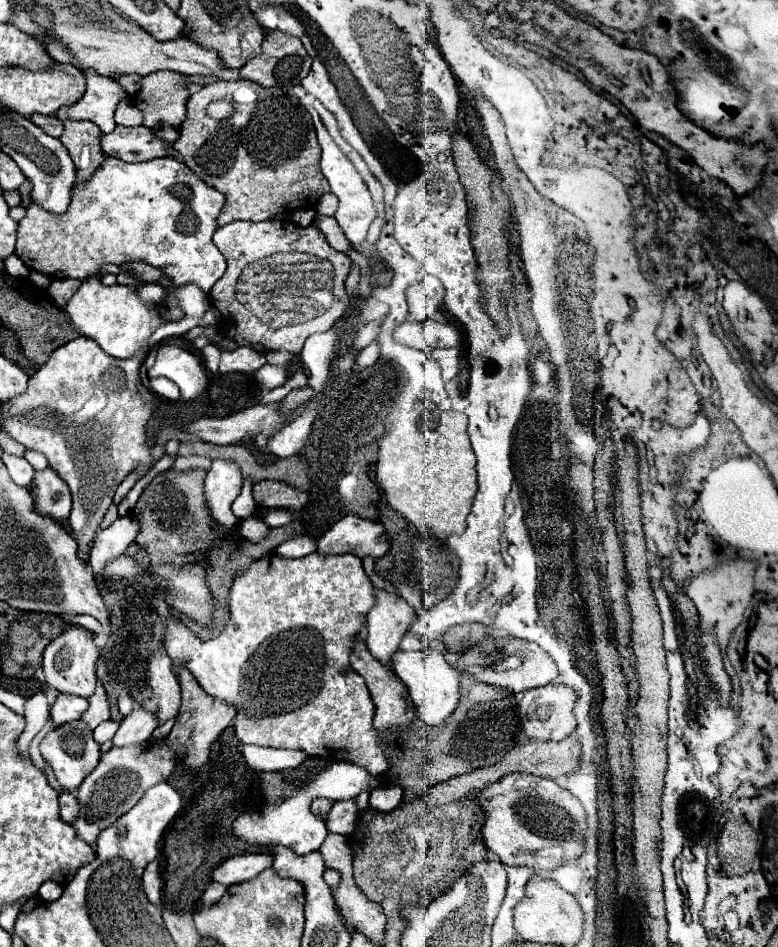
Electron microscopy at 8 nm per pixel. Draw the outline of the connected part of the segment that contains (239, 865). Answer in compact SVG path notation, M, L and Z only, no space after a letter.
M268 853L236 855L236 857L224 861L212 873L212 879L230 887L230 885L236 885L236 883L244 883L248 879L254 879L256 875L260 875L268 867L272 867L272 855L268 855Z

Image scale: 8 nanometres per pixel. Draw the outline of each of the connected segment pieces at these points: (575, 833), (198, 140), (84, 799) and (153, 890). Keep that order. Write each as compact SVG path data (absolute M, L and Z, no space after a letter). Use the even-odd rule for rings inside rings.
M510 773L480 793L480 807L486 811L484 845L506 865L528 865L536 871L554 869L582 853L582 835L586 831L584 809L576 797L550 779Z
M238 79L238 81L214 81L212 85L206 85L204 89L198 89L190 99L188 99L188 105L186 105L186 121L184 125L180 125L180 139L172 145L174 149L174 155L176 159L180 159L184 165L188 165L188 169L192 169L206 185L210 187L216 187L220 193L226 195L226 203L224 203L224 209L220 211L220 217L216 219L218 221L218 227L226 225L226 223L232 223L232 221L266 221L266 219L272 219L280 213L288 213L296 207L306 207L308 205L308 197L310 197L310 209L316 209L316 203L318 199L330 191L328 187L328 181L324 179L324 175L320 173L320 145L316 141L316 131L314 131L314 125L312 125L312 119L310 119L310 113L300 105L300 101L292 95L286 95L282 89L276 89L276 87L270 87L270 89L262 89L260 85L252 83L252 81L244 81L244 79ZM216 99L226 99L234 105L234 115L230 119L224 119L224 121L214 121L206 115L206 105L210 101L216 101Z
M142 743L142 745L128 745L128 747L112 747L108 753L100 757L98 767L84 779L78 789L80 801L80 817L72 825L86 843L94 843L102 829L110 827L118 817L128 813L148 791L152 785L166 781L174 767L176 767L176 753L170 747L158 743Z
M152 861L148 863L144 875L142 875L142 887L144 887L144 893L148 897L148 901L152 905L160 905L160 899L162 899L162 877L160 877L160 863L158 861Z

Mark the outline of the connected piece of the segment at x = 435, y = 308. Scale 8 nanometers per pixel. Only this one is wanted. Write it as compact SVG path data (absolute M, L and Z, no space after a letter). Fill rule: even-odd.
M426 275L414 285L406 289L406 301L408 301L408 321L426 321L440 311L440 303L444 297L442 283Z

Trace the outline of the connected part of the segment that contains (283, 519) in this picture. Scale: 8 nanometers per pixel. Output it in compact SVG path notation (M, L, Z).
M270 509L270 511L264 511L264 521L270 527L282 527L292 523L292 515L286 509Z

